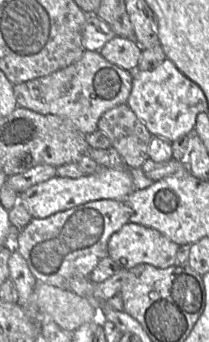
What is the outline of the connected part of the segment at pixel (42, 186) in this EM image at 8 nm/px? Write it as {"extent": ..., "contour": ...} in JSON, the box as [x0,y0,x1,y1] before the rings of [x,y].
{"extent":[19,167,134,219],"contour":[[[102,167],[93,174],[84,175],[77,179],[55,176],[20,193],[19,201],[27,208],[33,218],[43,219],[90,201],[125,200],[134,190],[132,176],[128,168]]]}

